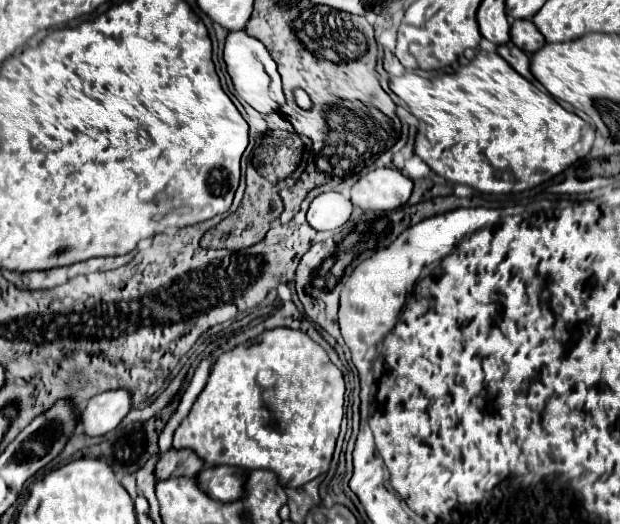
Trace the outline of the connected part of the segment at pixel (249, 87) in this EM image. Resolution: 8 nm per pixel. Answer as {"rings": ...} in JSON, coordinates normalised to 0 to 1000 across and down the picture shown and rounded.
{"rings":[[[385,57],[385,61],[369,61],[366,69],[366,80],[363,80],[363,122],[366,122],[366,137],[376,153],[376,164],[382,172],[382,179],[405,202],[411,206],[418,218],[437,218],[437,214],[447,214],[456,198],[460,198],[460,183],[456,183],[456,172],[444,160],[437,160],[437,145],[431,141],[427,126],[418,118],[411,95],[427,95],[427,88],[408,73],[408,69],[398,69],[395,57]]]}

